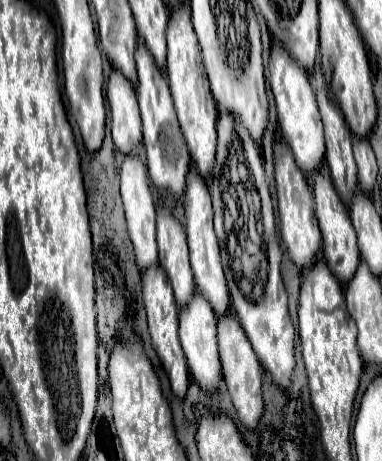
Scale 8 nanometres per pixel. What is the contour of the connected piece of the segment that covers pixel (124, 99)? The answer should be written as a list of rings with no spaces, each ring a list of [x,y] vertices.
[[[112,71],[110,75],[108,101],[112,119],[112,141],[122,155],[130,155],[142,145],[142,123],[134,87],[118,71]]]

